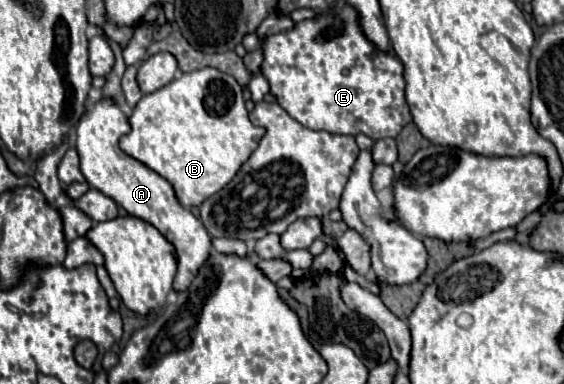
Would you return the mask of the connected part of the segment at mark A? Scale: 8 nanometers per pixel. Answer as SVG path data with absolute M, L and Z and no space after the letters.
M101 98L93 104L91 110L85 110L75 128L75 148L81 160L81 172L89 186L115 200L131 216L153 224L175 246L179 270L173 288L179 292L191 284L191 278L195 278L195 270L199 270L199 266L207 260L207 254L211 250L211 236L203 228L201 220L191 210L179 204L173 186L163 176L159 176L145 164L139 164L135 158L127 156L119 148L119 138L129 130L129 118L113 98Z

